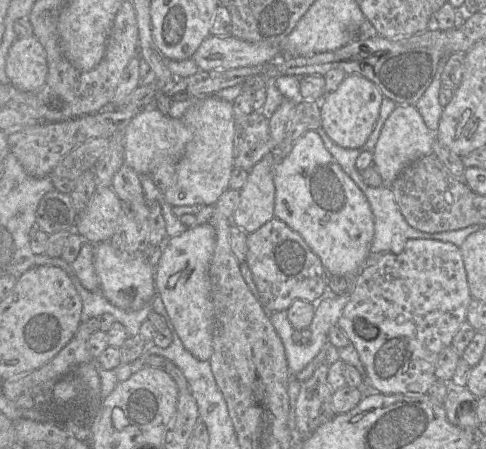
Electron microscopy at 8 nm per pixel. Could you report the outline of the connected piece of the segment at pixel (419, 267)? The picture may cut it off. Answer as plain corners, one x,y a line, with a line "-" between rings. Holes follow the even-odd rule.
409,239
399,254
383,253
381,256
372,256
370,252
367,263
354,277
353,290
337,325
358,352
371,391
416,397
426,394
436,380
437,359
451,345
455,333
466,321
470,299
459,247
438,240
-
368,325
378,329
377,336
371,340
365,340
357,331
357,326
361,329
361,326

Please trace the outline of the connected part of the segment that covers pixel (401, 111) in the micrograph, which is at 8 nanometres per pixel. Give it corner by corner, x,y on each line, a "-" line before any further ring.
397,105
387,118
373,149
372,166
380,174
383,186
390,187
408,164
433,153
434,141
435,134
430,132
415,105

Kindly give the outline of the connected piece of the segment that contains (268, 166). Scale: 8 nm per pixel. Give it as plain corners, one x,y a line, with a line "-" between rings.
265,155
248,174
231,223
251,234
274,218
274,158

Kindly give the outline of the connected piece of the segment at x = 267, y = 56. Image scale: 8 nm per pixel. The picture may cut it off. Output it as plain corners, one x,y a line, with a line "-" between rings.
209,35
191,59
202,71
256,66
283,55
279,44
251,43
228,36

